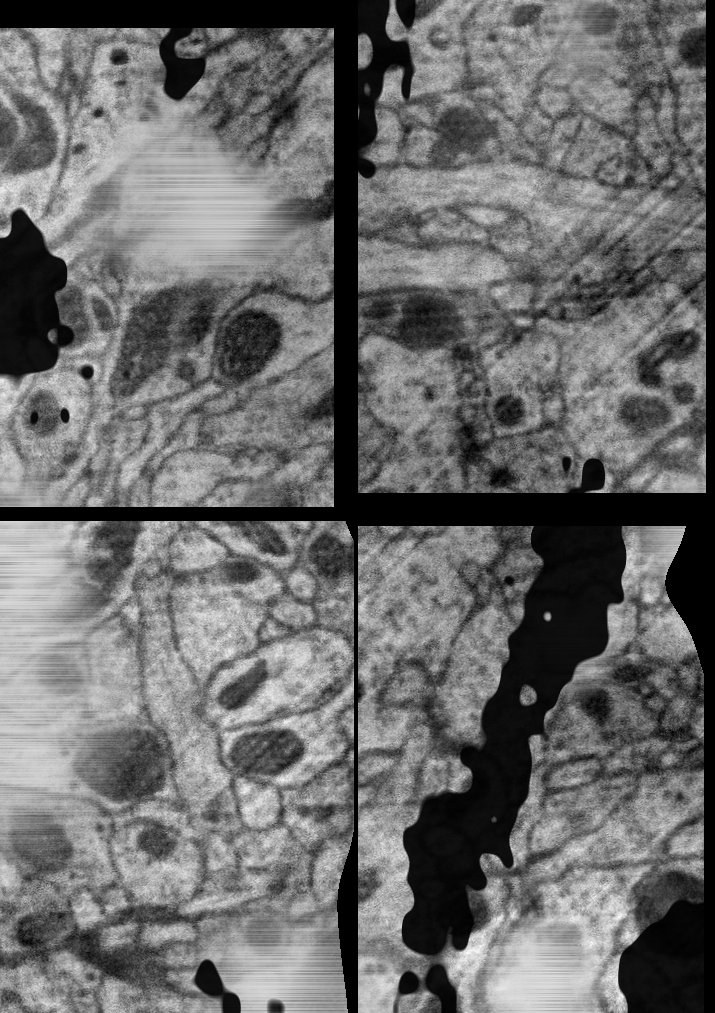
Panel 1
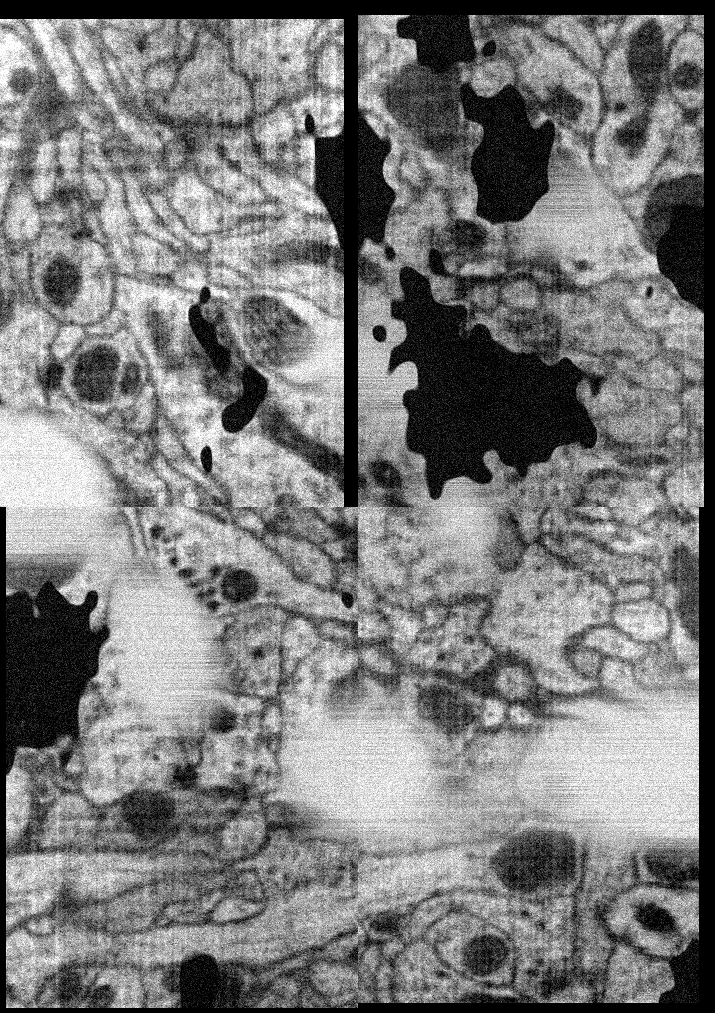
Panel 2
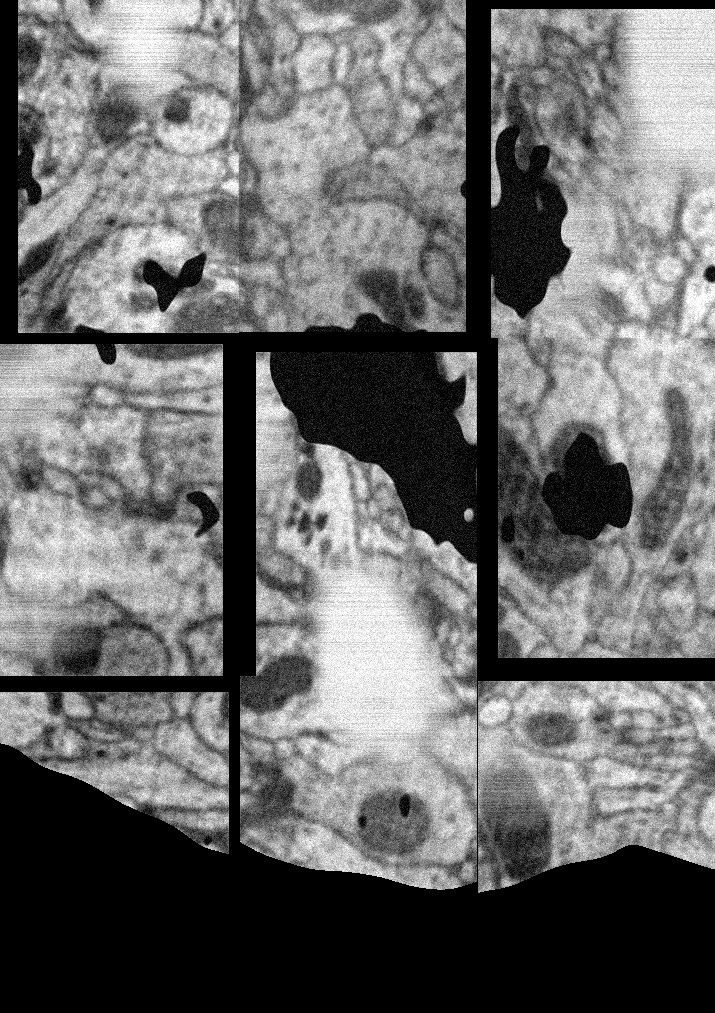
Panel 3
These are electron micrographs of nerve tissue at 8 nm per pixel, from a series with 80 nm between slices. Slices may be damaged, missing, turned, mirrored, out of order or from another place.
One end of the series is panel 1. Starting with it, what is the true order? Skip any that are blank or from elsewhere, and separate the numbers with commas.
1, 2, 3

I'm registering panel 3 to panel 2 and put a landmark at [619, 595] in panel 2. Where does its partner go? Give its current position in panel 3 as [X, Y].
[330, 77]

